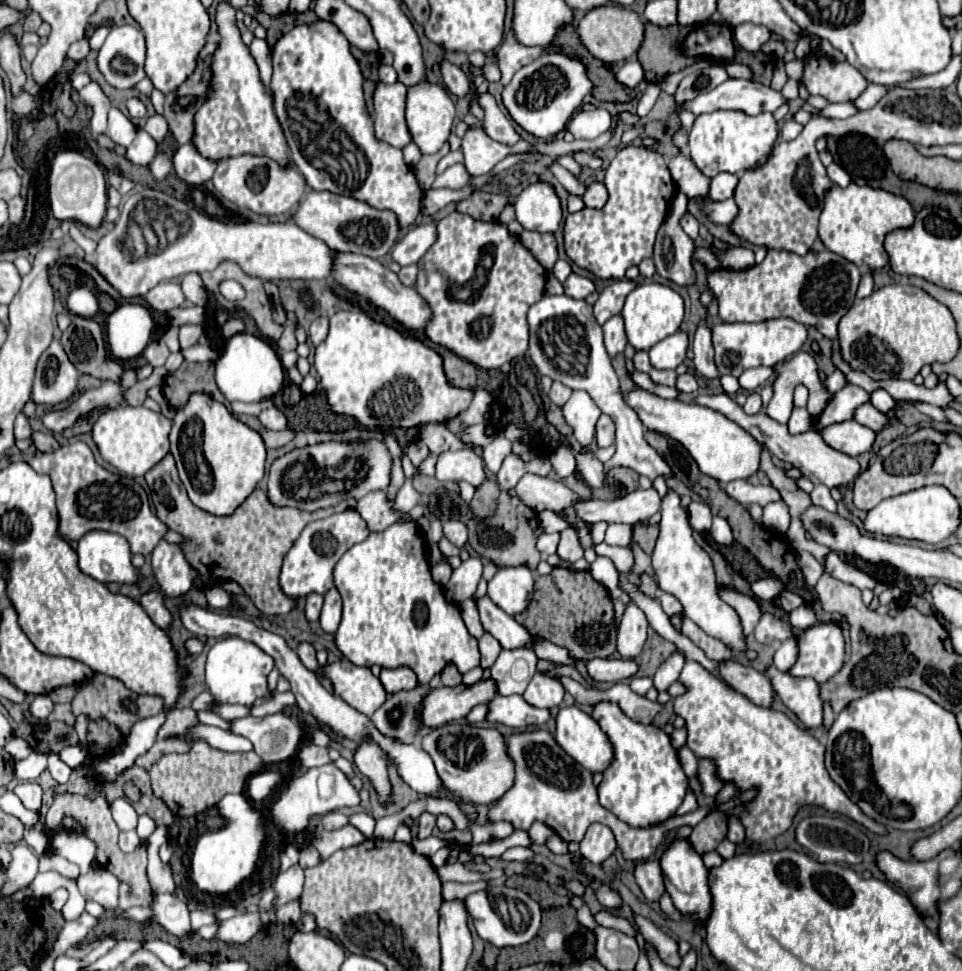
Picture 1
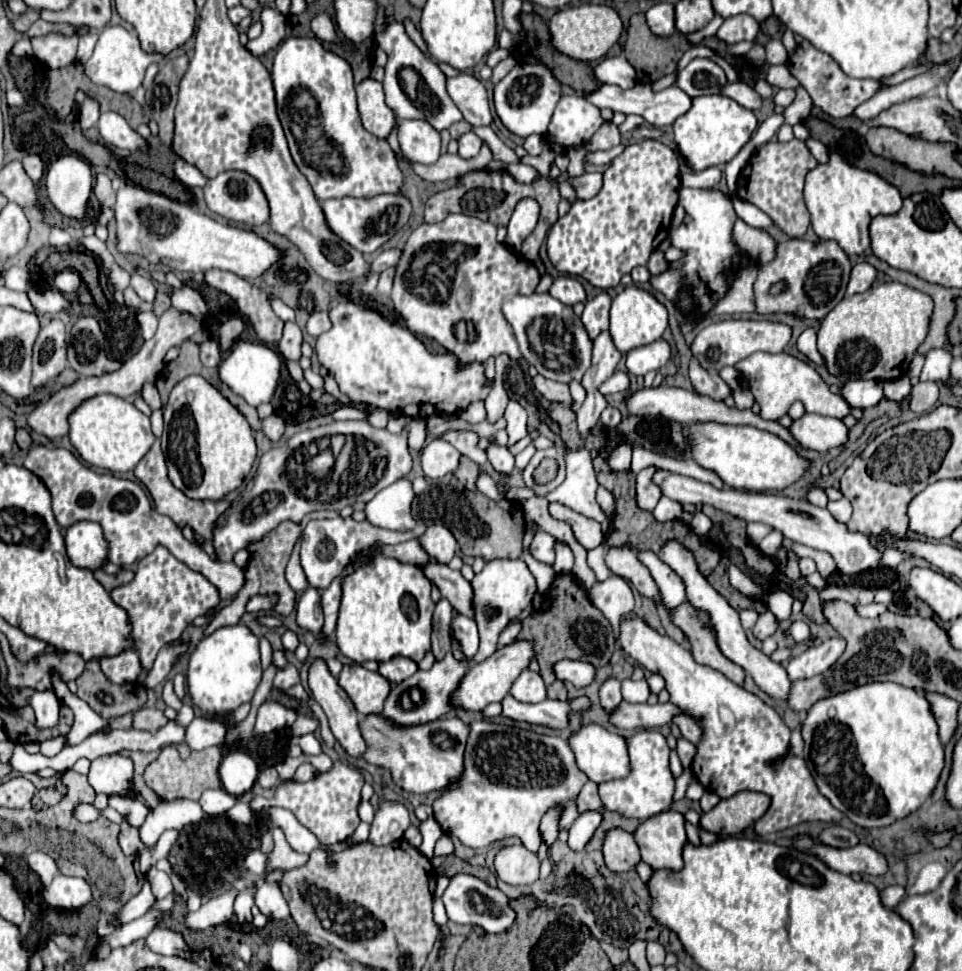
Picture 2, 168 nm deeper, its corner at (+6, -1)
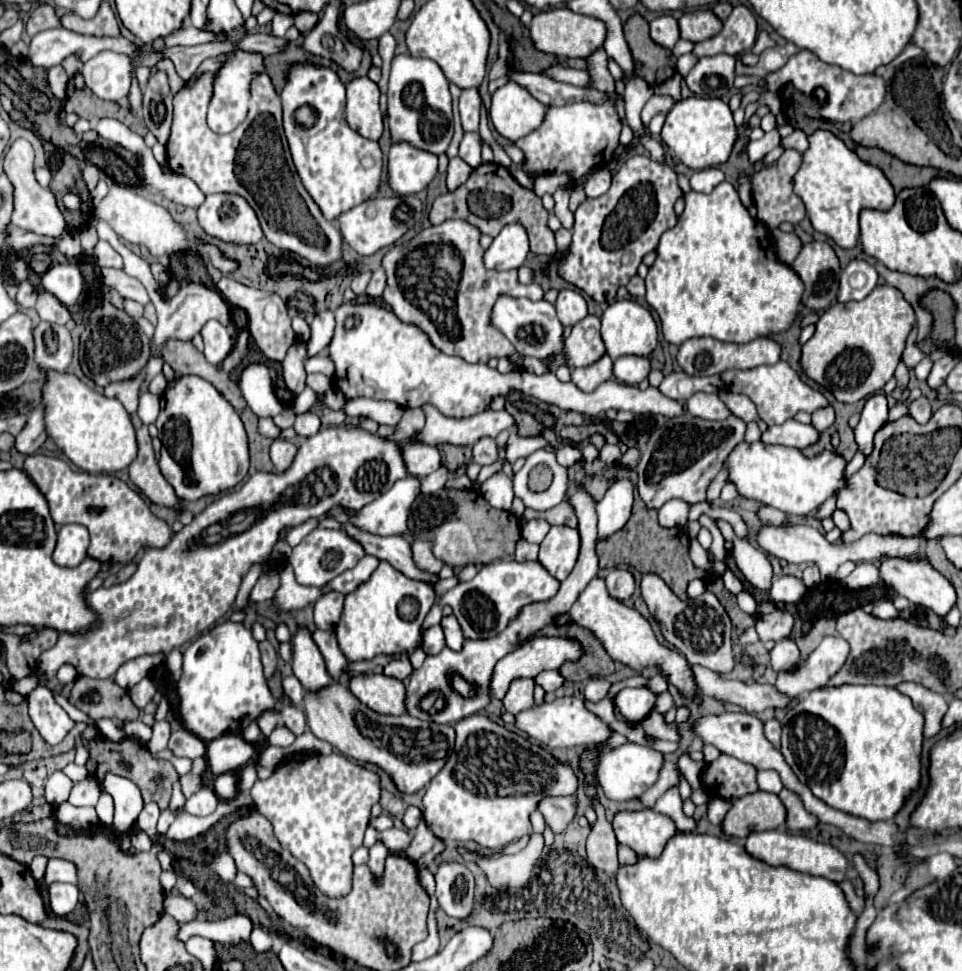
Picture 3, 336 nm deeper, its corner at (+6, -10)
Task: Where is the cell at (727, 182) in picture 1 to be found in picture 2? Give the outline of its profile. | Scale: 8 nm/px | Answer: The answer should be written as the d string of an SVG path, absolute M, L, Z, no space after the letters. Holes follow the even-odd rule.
M707 168L703 172L689 172L681 176L681 184L683 186L691 186L691 188L713 188L719 184L719 180L723 178L723 172L719 168Z

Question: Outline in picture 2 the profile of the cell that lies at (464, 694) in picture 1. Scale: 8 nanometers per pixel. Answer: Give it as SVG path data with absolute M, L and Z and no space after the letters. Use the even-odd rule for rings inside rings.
M519 640L511 646L499 648L485 662L473 664L473 666L467 668L467 672L465 672L463 680L459 682L457 690L451 694L451 706L457 708L457 710L461 708L461 710L467 710L467 712L481 712L487 704L501 702L509 694L509 688L511 688L513 680L527 668L531 658L533 658L533 644L527 642L527 640Z

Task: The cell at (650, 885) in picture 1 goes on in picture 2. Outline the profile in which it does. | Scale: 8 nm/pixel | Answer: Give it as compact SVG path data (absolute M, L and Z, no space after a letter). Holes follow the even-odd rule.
M611 830L603 844L603 858L609 870L629 872L635 870L635 866L641 862L641 852L633 834L627 834L623 830Z

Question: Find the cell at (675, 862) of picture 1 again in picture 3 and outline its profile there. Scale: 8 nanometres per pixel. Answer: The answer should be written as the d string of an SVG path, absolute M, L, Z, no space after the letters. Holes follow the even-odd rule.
M653 809L619 811L611 825L619 843L629 845L635 853L647 857L659 857L665 843L677 833L675 823Z

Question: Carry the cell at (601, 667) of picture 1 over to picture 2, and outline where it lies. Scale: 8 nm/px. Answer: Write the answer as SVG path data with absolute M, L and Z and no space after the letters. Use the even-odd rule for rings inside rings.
M559 660L555 664L555 674L559 680L571 682L575 688L585 688L593 682L597 668L589 666L589 662L573 662L573 660Z

